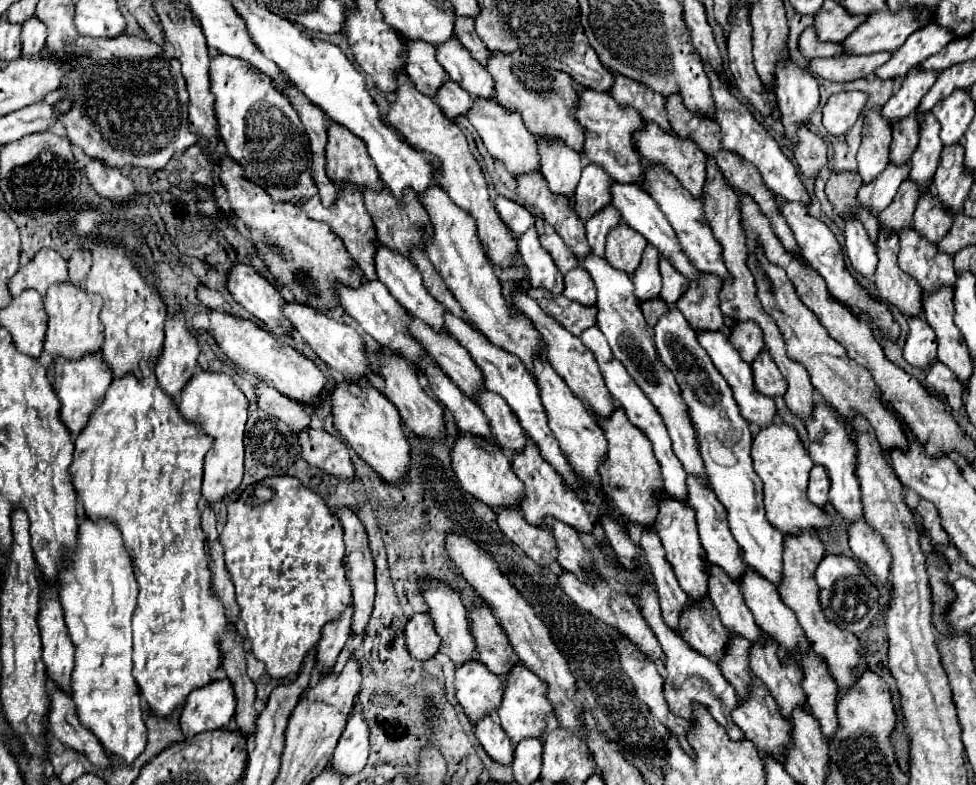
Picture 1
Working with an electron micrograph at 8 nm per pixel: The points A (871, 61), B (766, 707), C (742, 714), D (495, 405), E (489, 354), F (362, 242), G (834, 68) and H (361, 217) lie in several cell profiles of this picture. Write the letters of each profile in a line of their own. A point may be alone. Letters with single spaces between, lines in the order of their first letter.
A G
B C
D
E
F H

